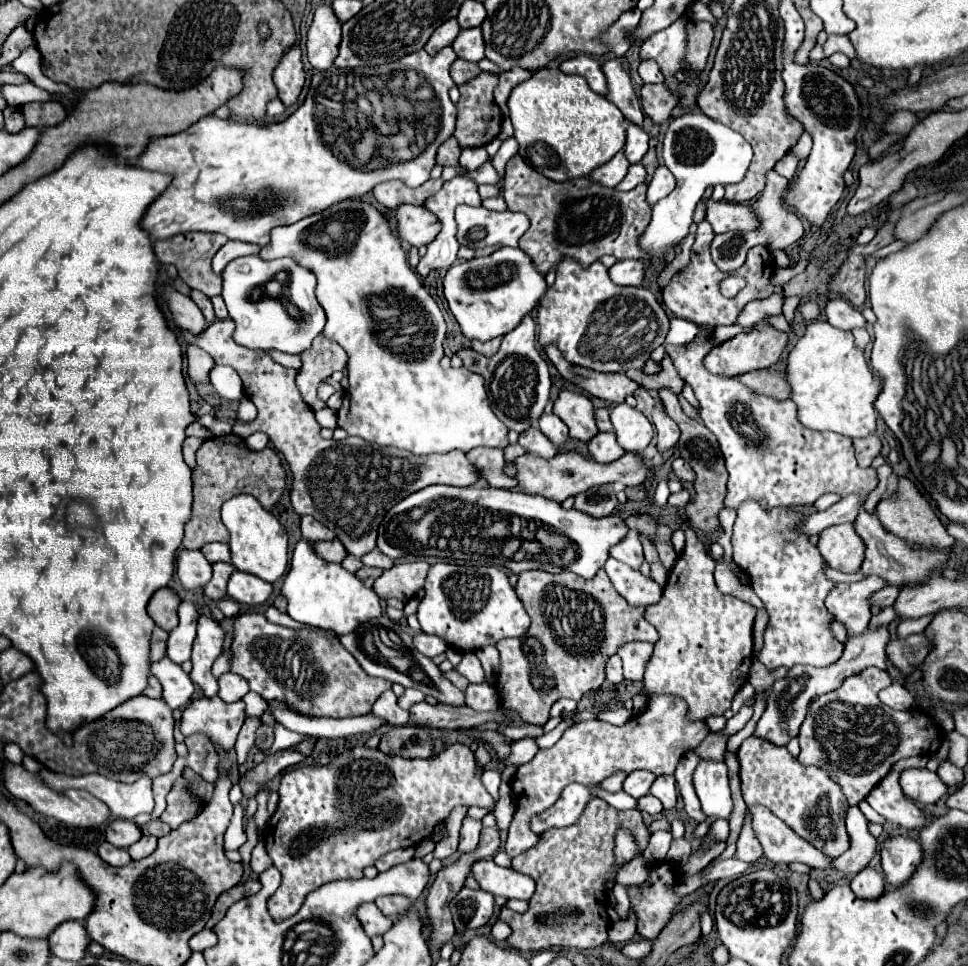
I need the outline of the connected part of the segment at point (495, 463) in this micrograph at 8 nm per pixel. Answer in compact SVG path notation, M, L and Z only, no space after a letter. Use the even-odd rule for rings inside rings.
M478 447L472 453L468 453L468 459L486 473L486 481L496 489L516 489L518 481L515 478L506 477L504 467L504 455L500 449L490 447Z

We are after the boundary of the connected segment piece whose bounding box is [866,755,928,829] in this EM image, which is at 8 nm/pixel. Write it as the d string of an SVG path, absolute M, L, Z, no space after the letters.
M916 755L908 759L900 759L890 773L878 783L876 789L866 797L870 807L880 813L886 821L892 821L906 829L920 829L924 825L924 813L914 805L912 799L904 795L900 787L896 787L896 781L900 779L900 773L904 771L904 765L926 765L926 755Z

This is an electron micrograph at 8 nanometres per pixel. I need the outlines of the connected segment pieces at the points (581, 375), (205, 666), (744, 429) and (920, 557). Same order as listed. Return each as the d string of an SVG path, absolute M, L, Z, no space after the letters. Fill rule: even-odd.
M548 345L548 349L544 351L566 381L578 385L580 389L588 391L598 399L618 405L624 403L624 399L638 389L638 385L624 373L606 375L606 373L592 373L592 369L576 369L576 365L568 365L568 361L564 361L562 353L554 345Z
M202 615L198 621L198 637L192 649L194 669L190 679L204 691L206 697L214 697L218 693L218 681L210 673L212 663L218 659L224 647L224 631L212 617Z
M708 333L700 341L690 341L686 345L670 345L670 347L666 347L666 353L670 355L670 359L672 359L678 375L684 379L684 383L688 383L694 389L696 399L700 401L700 409L698 409L700 419L716 435L716 439L722 447L722 453L726 459L726 469L730 473L726 507L736 509L740 505L740 501L746 501L748 497L756 499L756 501L766 499L766 503L770 507L806 507L806 505L814 505L814 501L824 493L838 493L838 495L864 493L864 495L868 495L872 489L876 489L876 485L878 485L876 469L858 467L856 457L854 457L852 439L838 435L838 433L812 431L812 429L804 427L798 421L796 403L790 399L776 401L762 393L754 393L750 387L740 383L738 377L722 377L722 375L710 373L704 367L704 355L708 355L718 345L720 343L714 343L712 335Z
M860 513L860 517L854 523L856 533L864 539L866 543L866 559L862 565L862 571L866 575L880 575L884 577L884 581L888 585L896 585L896 587L904 587L904 585L912 585L912 583L920 583L926 581L932 573L932 567L936 565L944 565L948 563L948 555L942 551L914 551L912 547L908 547L906 541L898 539L896 535L888 533L882 529L882 523L878 521L878 517L870 515L870 513Z

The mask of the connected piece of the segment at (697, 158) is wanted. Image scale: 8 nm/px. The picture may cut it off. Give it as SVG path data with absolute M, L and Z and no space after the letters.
M686 111L670 121L664 135L662 157L666 167L676 177L676 189L652 207L652 221L640 237L640 247L652 255L646 263L648 267L654 267L660 257L664 257L682 241L682 237L688 235L694 207L710 185L740 183L744 179L752 161L752 147L744 137L740 137L740 133L706 117L702 111Z

